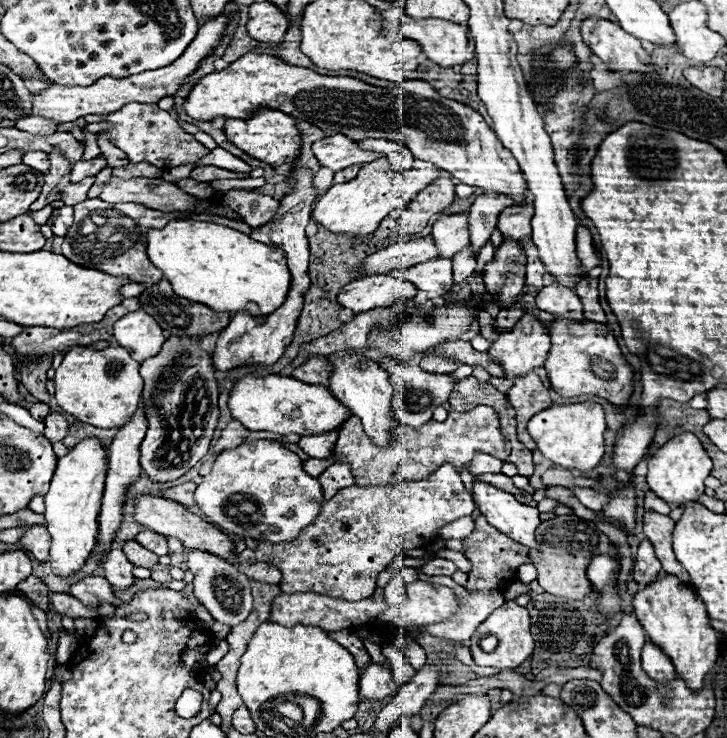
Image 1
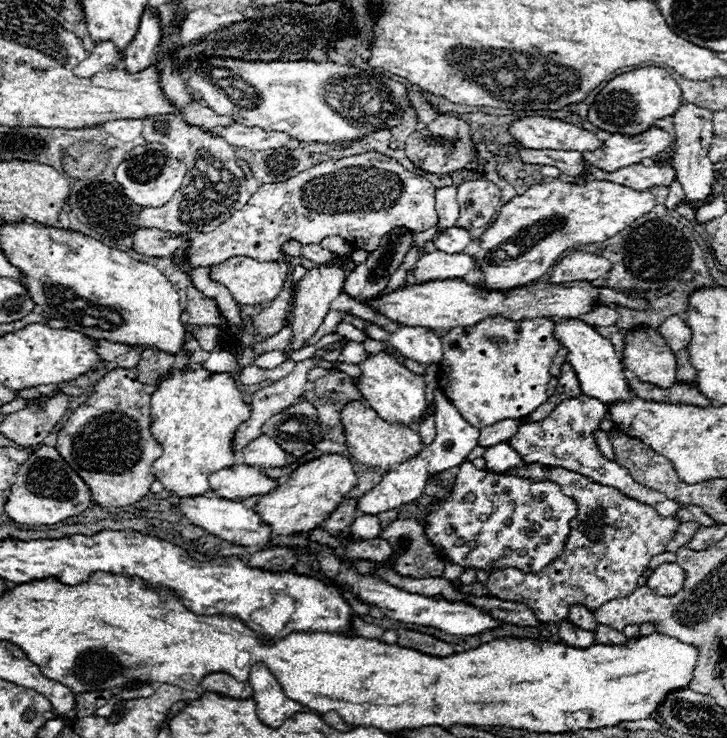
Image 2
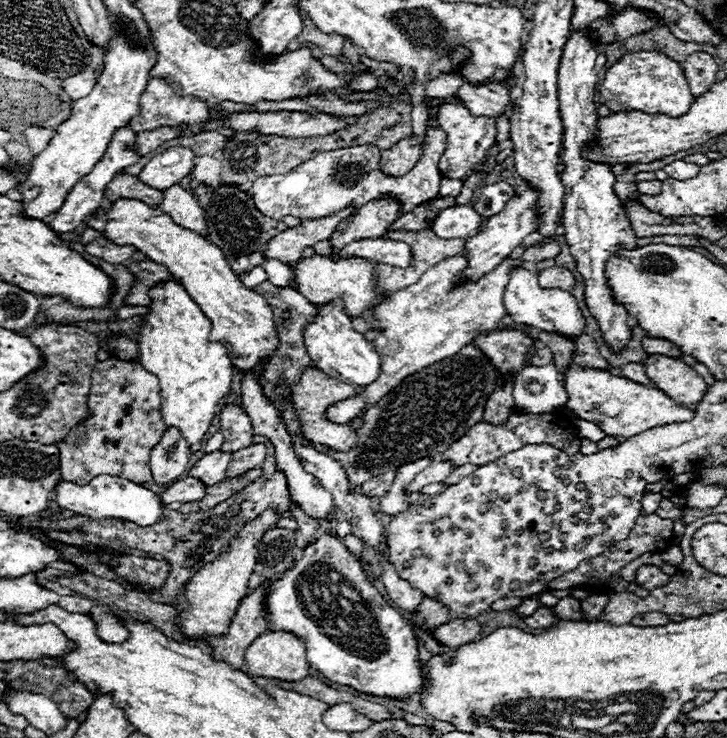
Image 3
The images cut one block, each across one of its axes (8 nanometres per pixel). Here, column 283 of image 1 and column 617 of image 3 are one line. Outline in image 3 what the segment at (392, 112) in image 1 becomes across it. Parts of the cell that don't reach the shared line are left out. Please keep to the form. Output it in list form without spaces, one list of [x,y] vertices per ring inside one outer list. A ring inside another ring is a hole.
[[[650,50],[626,52],[618,62],[614,62],[600,84],[598,96],[600,102],[606,104],[612,112],[638,110],[644,114],[666,114],[672,118],[688,112],[690,104],[694,102],[682,66],[678,66],[666,54]]]

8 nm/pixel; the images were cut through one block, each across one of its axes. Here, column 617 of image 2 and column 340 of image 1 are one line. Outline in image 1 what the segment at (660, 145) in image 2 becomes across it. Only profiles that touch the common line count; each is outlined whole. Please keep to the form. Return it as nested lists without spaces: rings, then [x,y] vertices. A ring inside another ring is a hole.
[[[328,136],[312,144],[312,152],[318,158],[318,164],[330,168],[332,172],[340,172],[340,168],[348,168],[352,164],[366,164],[376,158],[382,158],[380,152],[370,152],[358,148],[356,142],[346,136]]]

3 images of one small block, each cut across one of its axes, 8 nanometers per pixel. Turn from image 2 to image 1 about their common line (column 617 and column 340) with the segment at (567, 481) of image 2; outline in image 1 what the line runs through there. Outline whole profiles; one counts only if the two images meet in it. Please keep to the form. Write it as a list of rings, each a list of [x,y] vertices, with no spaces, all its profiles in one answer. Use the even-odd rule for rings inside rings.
[[[442,464],[424,480],[404,480],[400,484],[386,486],[348,486],[338,490],[330,500],[322,504],[320,516],[300,532],[294,542],[268,544],[258,542],[256,560],[276,566],[282,572],[280,590],[286,594],[296,592],[318,592],[330,598],[342,598],[348,602],[364,600],[374,594],[376,578],[384,572],[394,558],[406,554],[408,550],[428,548],[438,540],[442,526],[454,522],[460,516],[470,516],[474,512],[474,500],[464,488],[460,474],[452,464]]]

